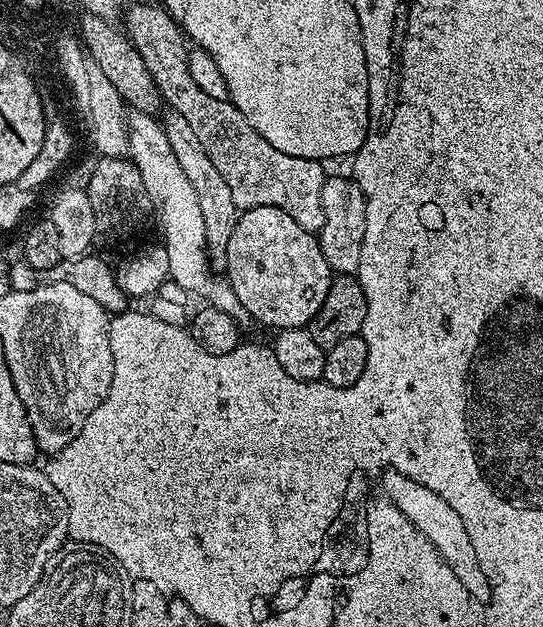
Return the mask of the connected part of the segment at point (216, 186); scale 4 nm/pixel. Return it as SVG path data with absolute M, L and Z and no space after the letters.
M169 109L163 110L160 122L168 137L168 142L172 144L172 153L176 153L176 158L184 168L188 181L192 181L192 190L196 192L196 197L200 200L200 210L204 212L206 252L210 258L211 268L218 273L225 272L228 240L232 238L232 229L236 229L236 221L240 214L236 201L232 201L232 189L228 189L224 177L220 177L220 173L216 170L216 165L212 165L212 157L204 153L204 145L200 145L200 140L196 137L192 125L188 125L188 121L180 117L180 113Z

